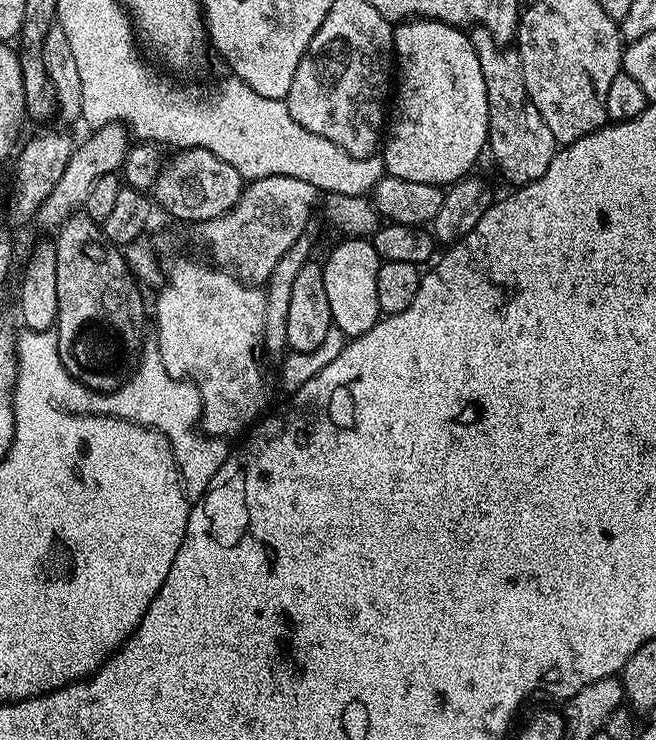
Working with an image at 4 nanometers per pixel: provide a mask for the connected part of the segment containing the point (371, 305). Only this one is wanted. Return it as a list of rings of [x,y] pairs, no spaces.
[[[344,238],[323,261],[323,281],[330,304],[332,323],[345,338],[366,334],[382,318],[378,306],[378,270],[382,263],[373,241],[368,238]]]

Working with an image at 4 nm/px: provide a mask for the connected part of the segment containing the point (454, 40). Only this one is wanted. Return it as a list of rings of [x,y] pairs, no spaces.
[[[413,18],[393,27],[392,50],[398,83],[382,140],[384,171],[390,176],[406,178],[406,182],[451,186],[473,171],[471,168],[480,155],[485,155],[488,143],[486,82],[482,82],[482,66],[478,66],[478,54],[474,54],[469,33],[455,24],[443,24],[441,20]]]

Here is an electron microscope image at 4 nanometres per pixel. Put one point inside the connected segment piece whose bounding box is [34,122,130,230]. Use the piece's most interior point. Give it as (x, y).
(104, 152)

